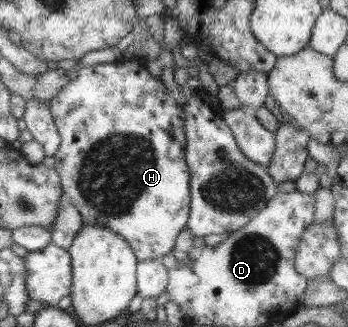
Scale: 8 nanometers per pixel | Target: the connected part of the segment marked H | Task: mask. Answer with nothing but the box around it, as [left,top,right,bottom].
[48,58,191,261]

